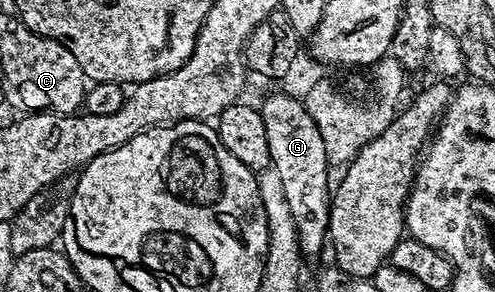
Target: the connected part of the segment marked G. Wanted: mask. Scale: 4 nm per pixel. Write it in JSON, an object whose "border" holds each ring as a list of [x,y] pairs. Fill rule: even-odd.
{"border":[[[271,93],[264,99],[263,105],[258,106],[259,114],[265,119],[265,140],[269,142],[269,155],[273,173],[276,173],[277,184],[281,191],[285,191],[285,203],[289,203],[289,215],[293,215],[293,223],[299,240],[299,251],[304,258],[315,257],[329,241],[327,228],[329,227],[329,215],[331,214],[331,195],[333,192],[332,170],[329,168],[327,152],[325,151],[325,139],[321,139],[321,131],[317,123],[309,115],[302,100],[297,96],[290,97],[287,93]]]}

